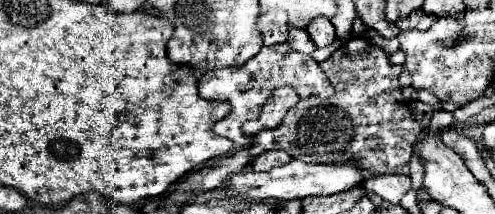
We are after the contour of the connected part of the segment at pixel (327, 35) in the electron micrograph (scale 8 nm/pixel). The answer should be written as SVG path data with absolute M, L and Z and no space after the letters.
M321 16L315 18L307 26L307 32L313 38L313 42L315 42L317 48L325 48L325 46L333 44L333 40L335 40L335 28L333 28L333 24L327 18L321 18Z

